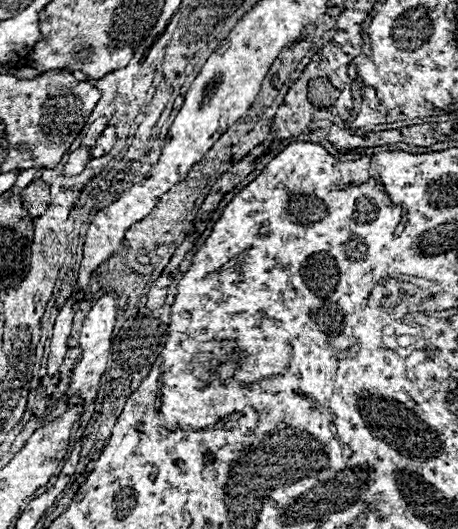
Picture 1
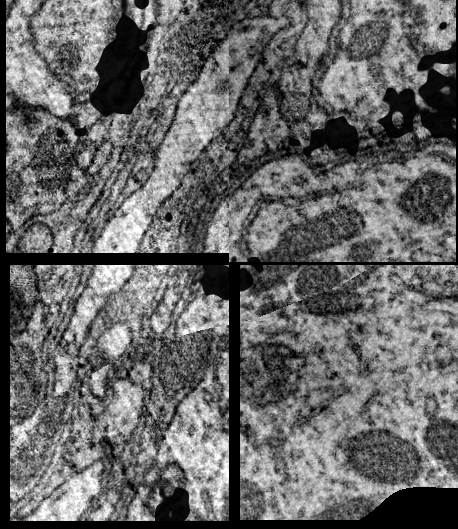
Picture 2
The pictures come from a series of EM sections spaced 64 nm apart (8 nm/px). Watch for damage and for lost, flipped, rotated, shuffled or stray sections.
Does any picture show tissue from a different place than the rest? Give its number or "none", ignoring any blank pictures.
none

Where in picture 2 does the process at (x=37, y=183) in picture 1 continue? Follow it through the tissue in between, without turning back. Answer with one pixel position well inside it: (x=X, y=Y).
(x=37, y=241)

